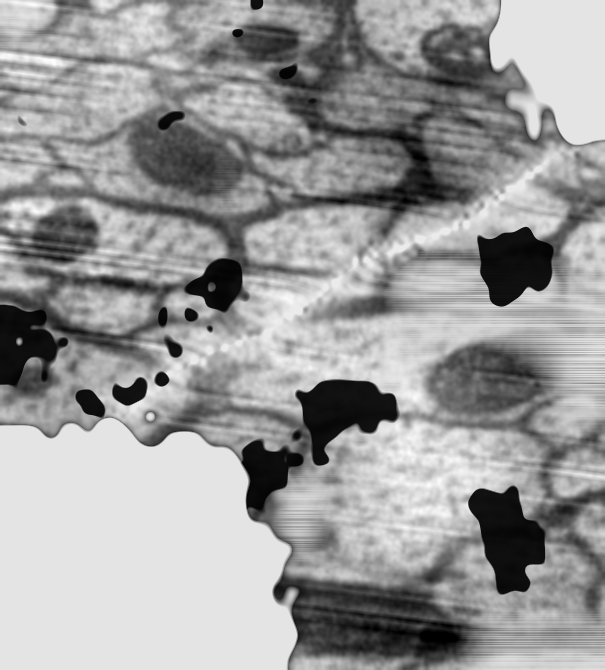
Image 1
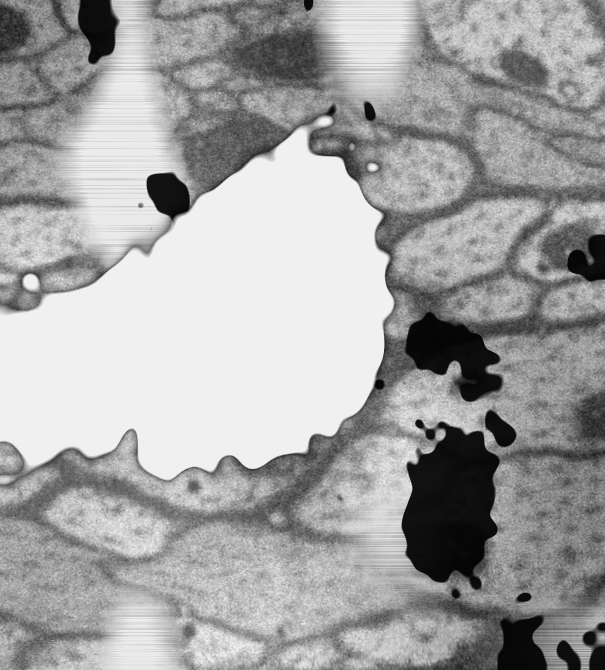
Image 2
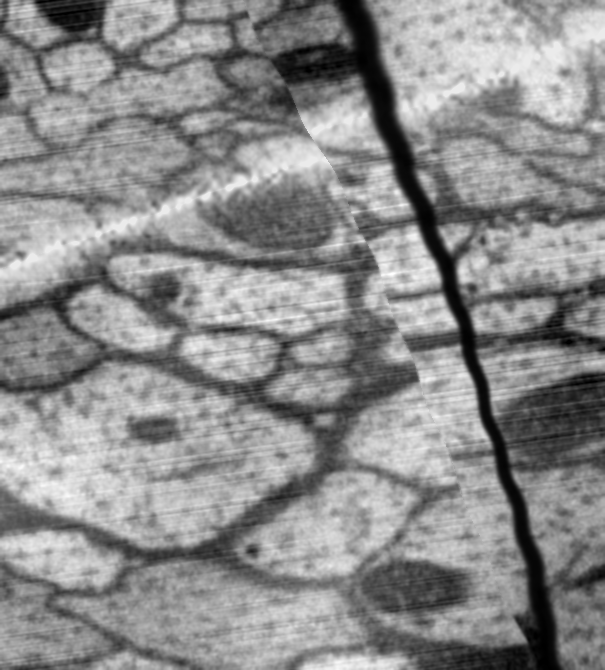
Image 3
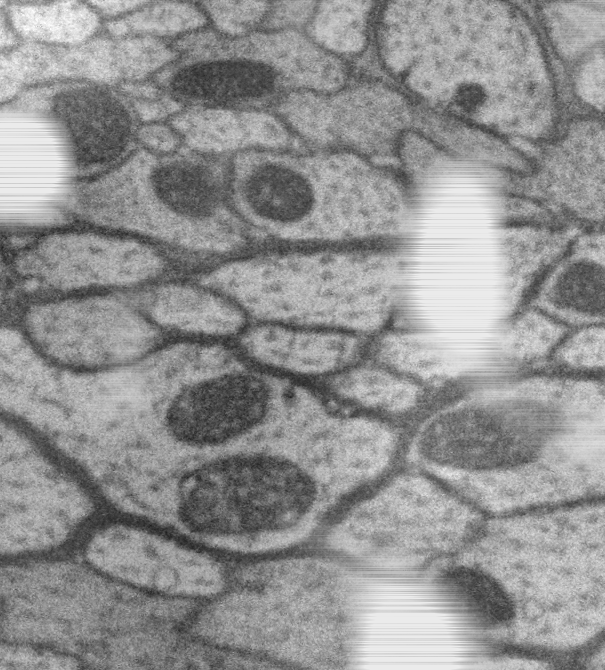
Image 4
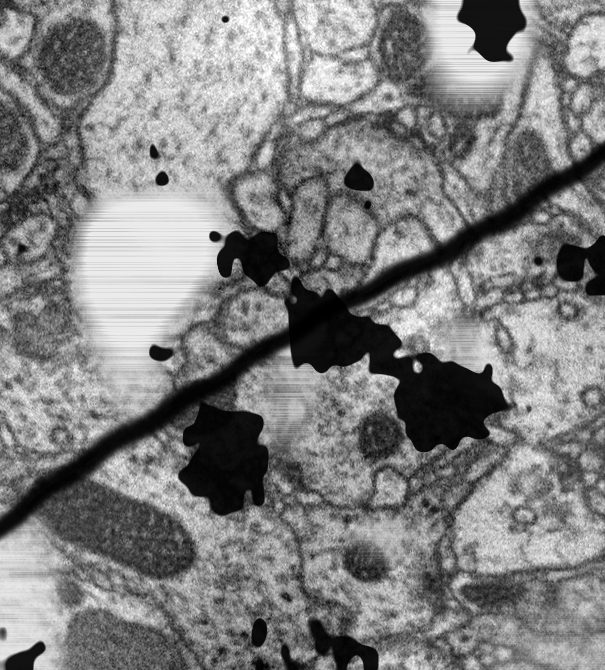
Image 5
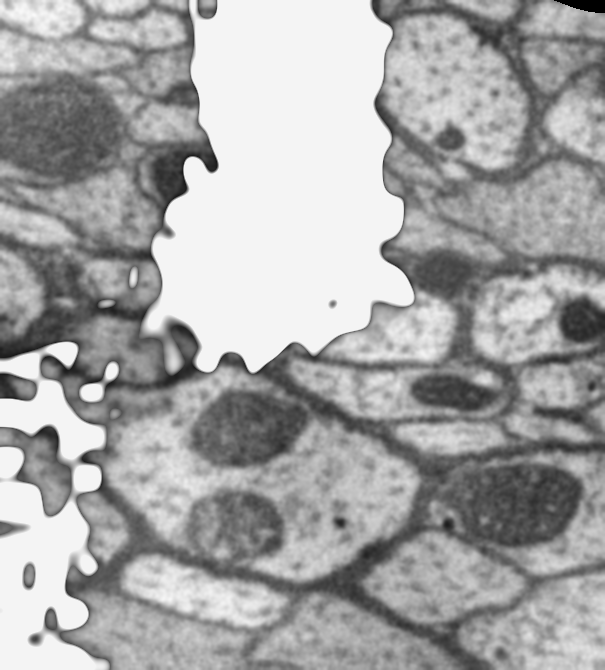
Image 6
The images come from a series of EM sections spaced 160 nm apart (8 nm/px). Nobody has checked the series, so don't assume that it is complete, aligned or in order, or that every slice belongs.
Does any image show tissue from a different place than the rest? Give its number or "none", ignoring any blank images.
5

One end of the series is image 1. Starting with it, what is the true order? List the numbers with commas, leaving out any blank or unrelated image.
1, 3, 2, 4, 6

